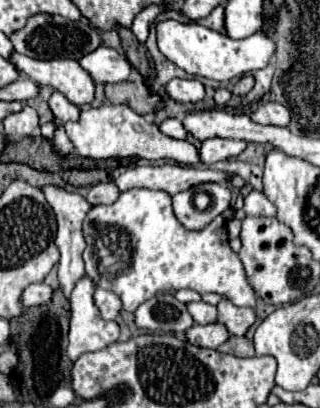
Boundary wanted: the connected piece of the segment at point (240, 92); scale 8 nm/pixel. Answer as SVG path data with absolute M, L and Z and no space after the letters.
M245 74L243 78L239 78L239 80L237 80L237 82L231 86L231 92L233 92L235 96L245 96L247 92L251 92L253 84L255 84L253 76L251 76L251 74Z

